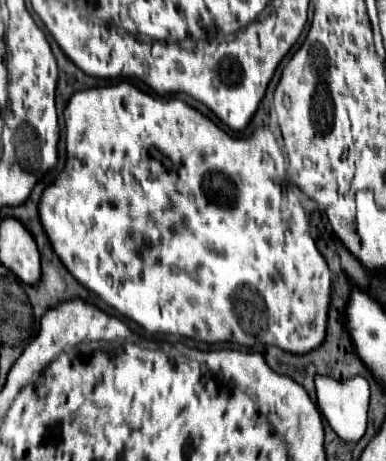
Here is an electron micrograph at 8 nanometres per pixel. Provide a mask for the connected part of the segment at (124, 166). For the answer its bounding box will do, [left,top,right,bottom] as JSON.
[39,82,331,354]

